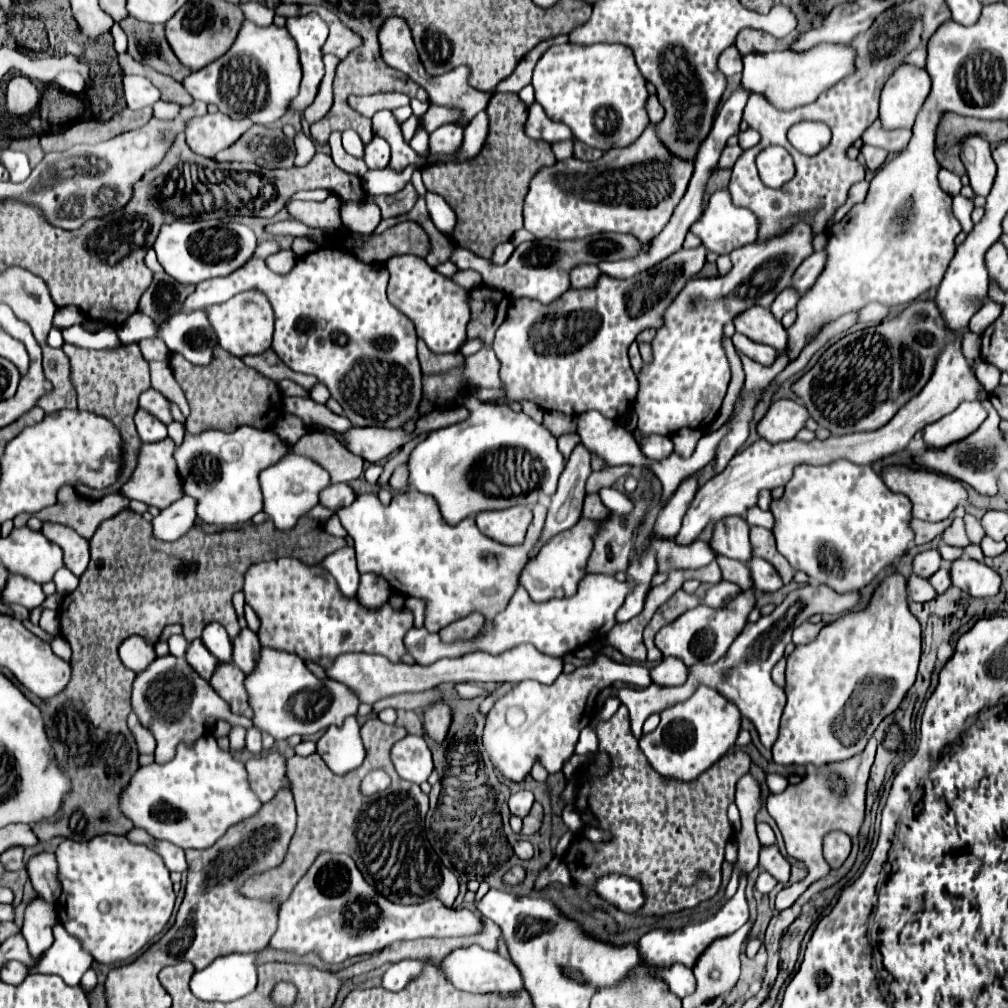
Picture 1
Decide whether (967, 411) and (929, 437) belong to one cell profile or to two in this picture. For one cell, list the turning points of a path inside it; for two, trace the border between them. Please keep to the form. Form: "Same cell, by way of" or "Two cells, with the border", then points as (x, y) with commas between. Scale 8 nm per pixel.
Same cell, by way of (947, 426)

